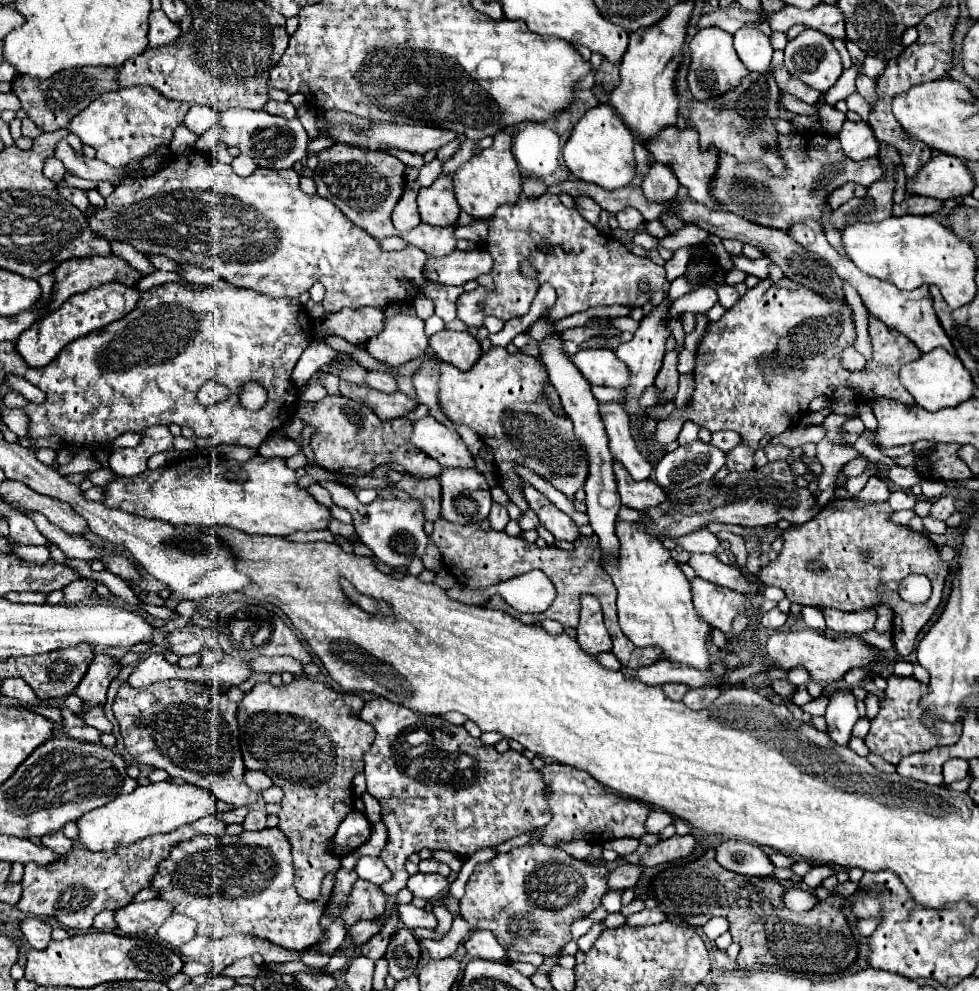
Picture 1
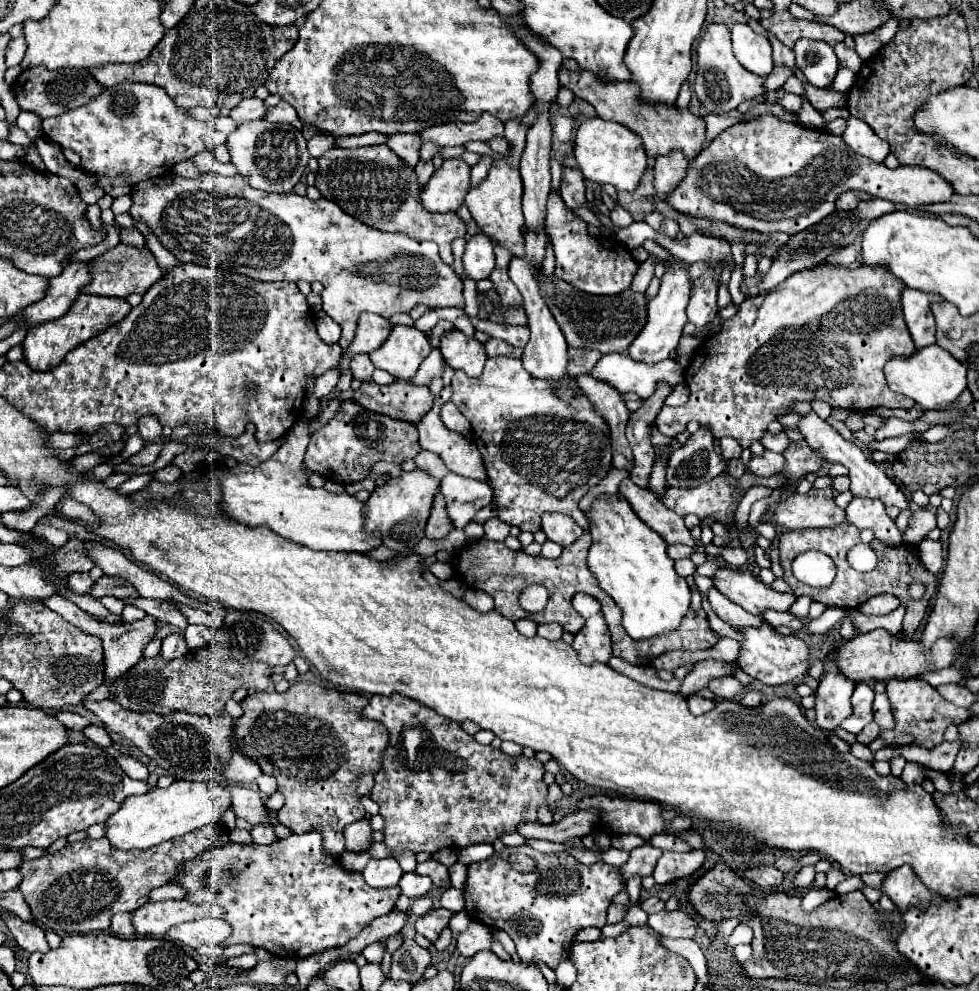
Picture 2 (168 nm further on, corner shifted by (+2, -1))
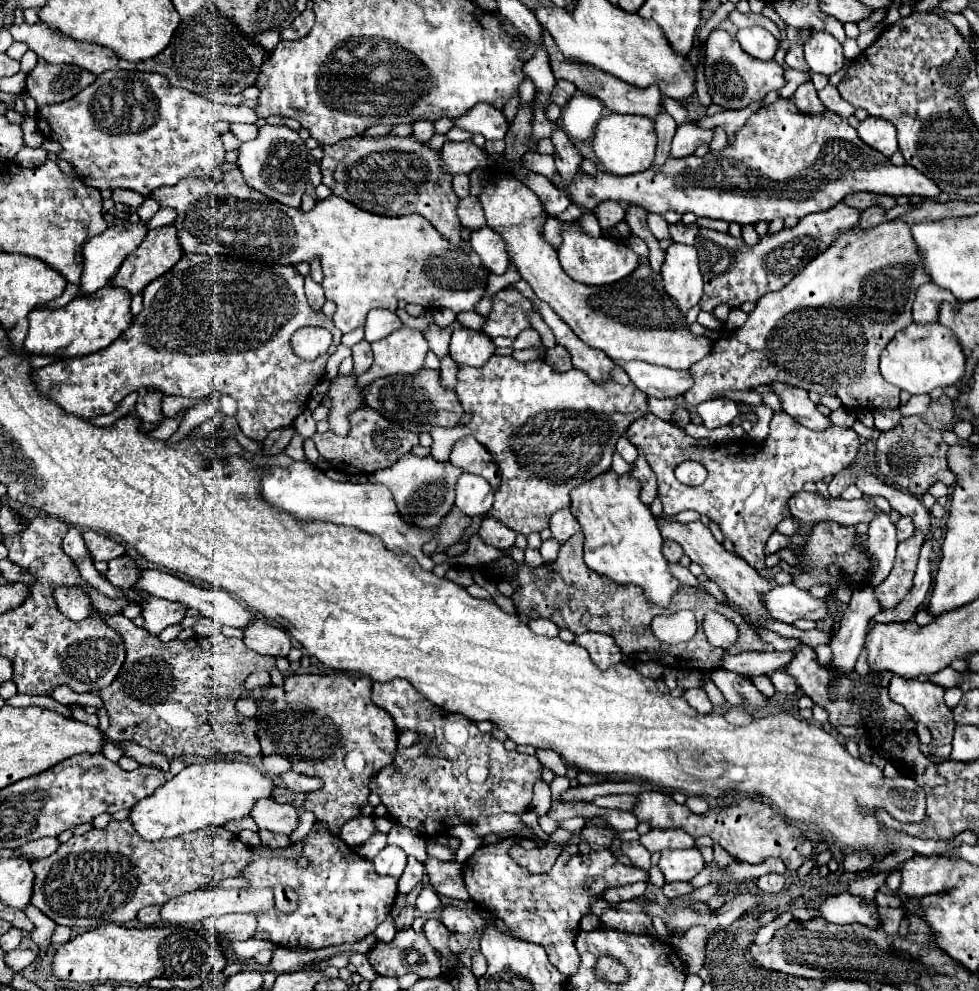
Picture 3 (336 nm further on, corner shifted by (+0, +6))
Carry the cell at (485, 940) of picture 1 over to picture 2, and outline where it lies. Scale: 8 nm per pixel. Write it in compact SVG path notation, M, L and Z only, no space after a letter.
M470 921L468 929L456 937L456 947L462 957L474 957L482 949L490 949L490 927L480 921Z

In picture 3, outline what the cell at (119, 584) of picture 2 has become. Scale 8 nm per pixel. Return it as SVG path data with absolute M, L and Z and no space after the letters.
M126 554L116 560L108 562L108 572L106 578L116 586L116 588L132 588L138 580L138 564Z

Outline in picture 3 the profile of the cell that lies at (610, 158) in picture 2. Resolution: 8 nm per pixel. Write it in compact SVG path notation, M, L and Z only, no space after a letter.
M610 114L596 124L596 130L592 136L592 150L598 162L606 168L606 172L616 176L628 176L628 174L648 170L654 160L654 148L656 148L654 122L644 116Z

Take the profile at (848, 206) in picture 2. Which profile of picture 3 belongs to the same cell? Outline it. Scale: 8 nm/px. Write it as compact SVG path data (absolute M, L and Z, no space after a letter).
M854 192L848 194L848 198L844 198L844 204L858 208L858 210L866 210L870 206L880 206L884 210L896 206L896 198L892 196L884 196L884 194L874 194L874 192Z

